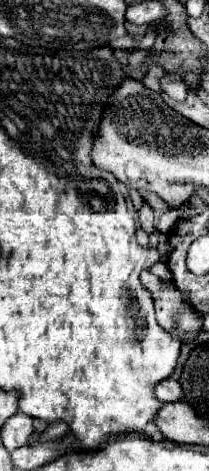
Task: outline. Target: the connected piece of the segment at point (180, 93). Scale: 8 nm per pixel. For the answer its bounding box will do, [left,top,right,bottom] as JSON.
[161,74,187,102]

